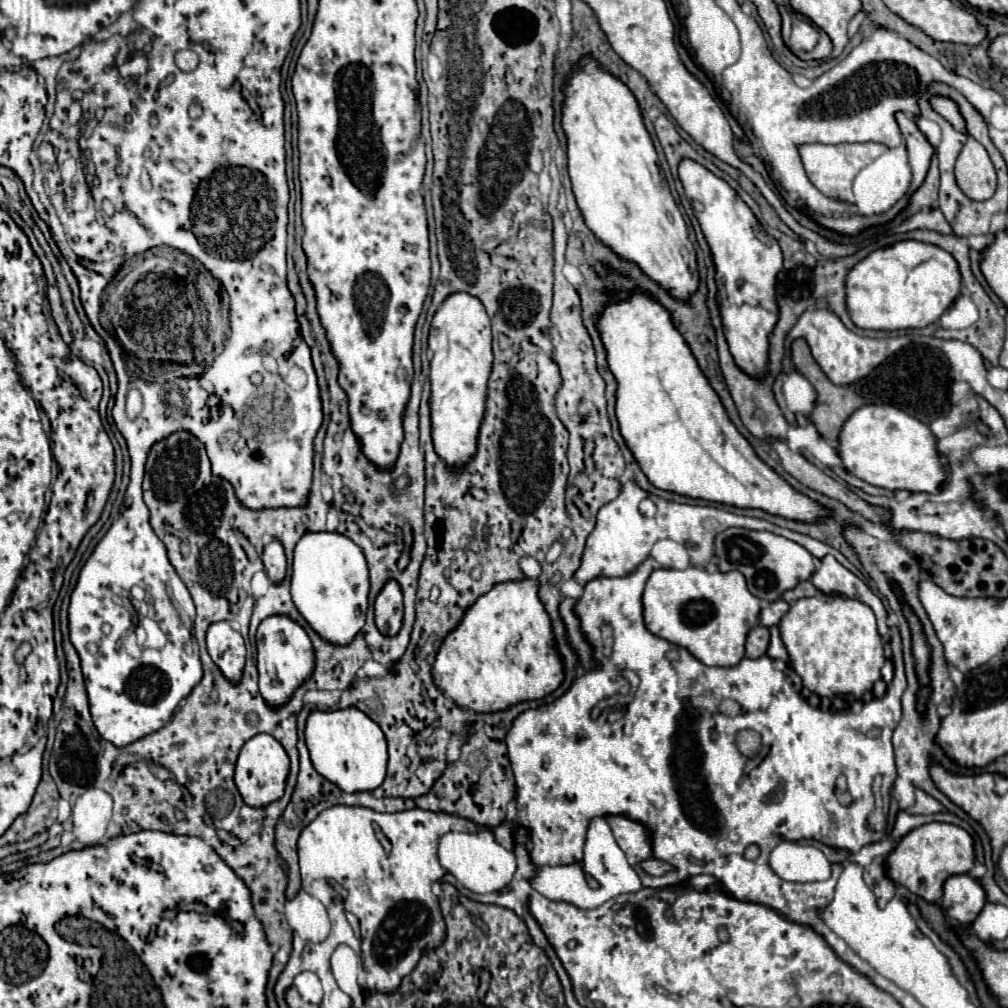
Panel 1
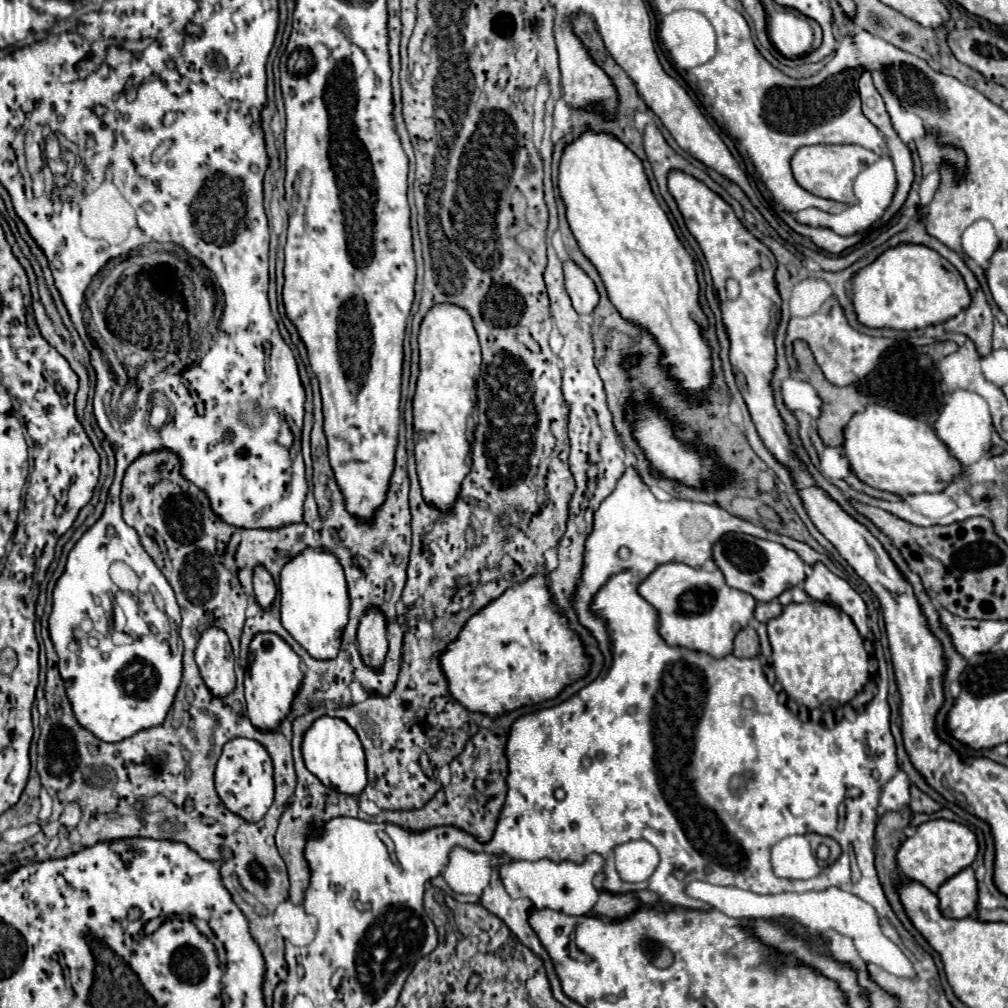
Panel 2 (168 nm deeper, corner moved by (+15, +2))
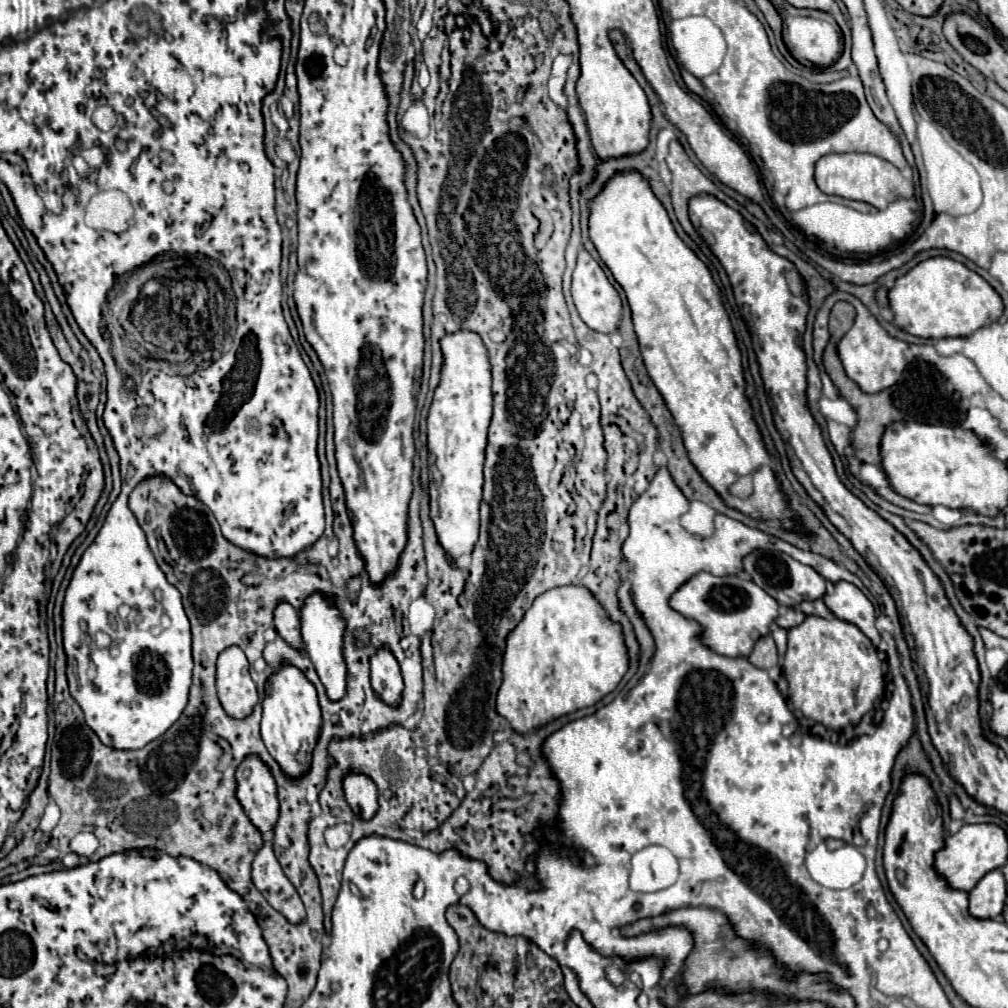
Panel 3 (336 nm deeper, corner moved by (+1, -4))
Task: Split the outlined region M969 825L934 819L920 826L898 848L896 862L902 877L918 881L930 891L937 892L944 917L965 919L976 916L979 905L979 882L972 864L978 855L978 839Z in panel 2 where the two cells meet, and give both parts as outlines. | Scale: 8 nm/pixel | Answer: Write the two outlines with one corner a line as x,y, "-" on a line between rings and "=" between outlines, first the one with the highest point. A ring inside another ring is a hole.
934,819
920,826
898,848
896,862
902,877
918,881
930,891
938,892
940,886
962,869
971,867
978,855
978,839
969,825
=
966,867
940,886
937,895
944,917
965,919
976,916
979,905
979,882
974,868

